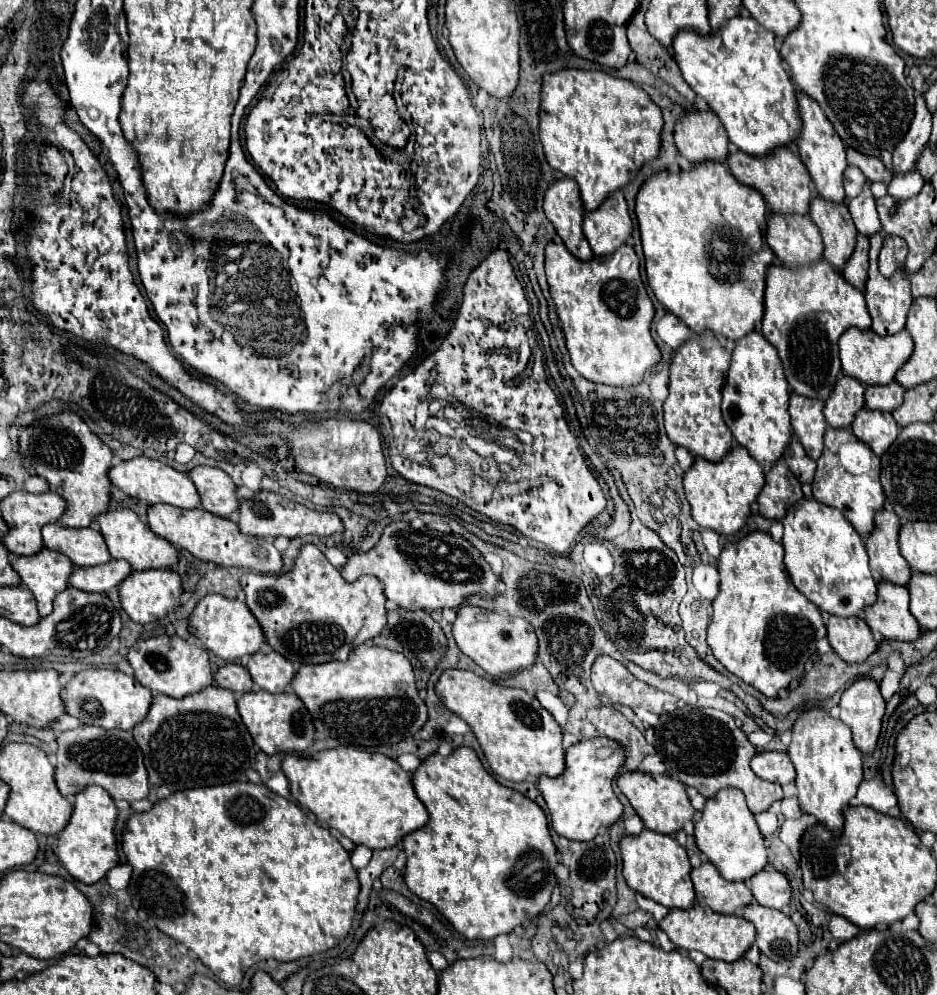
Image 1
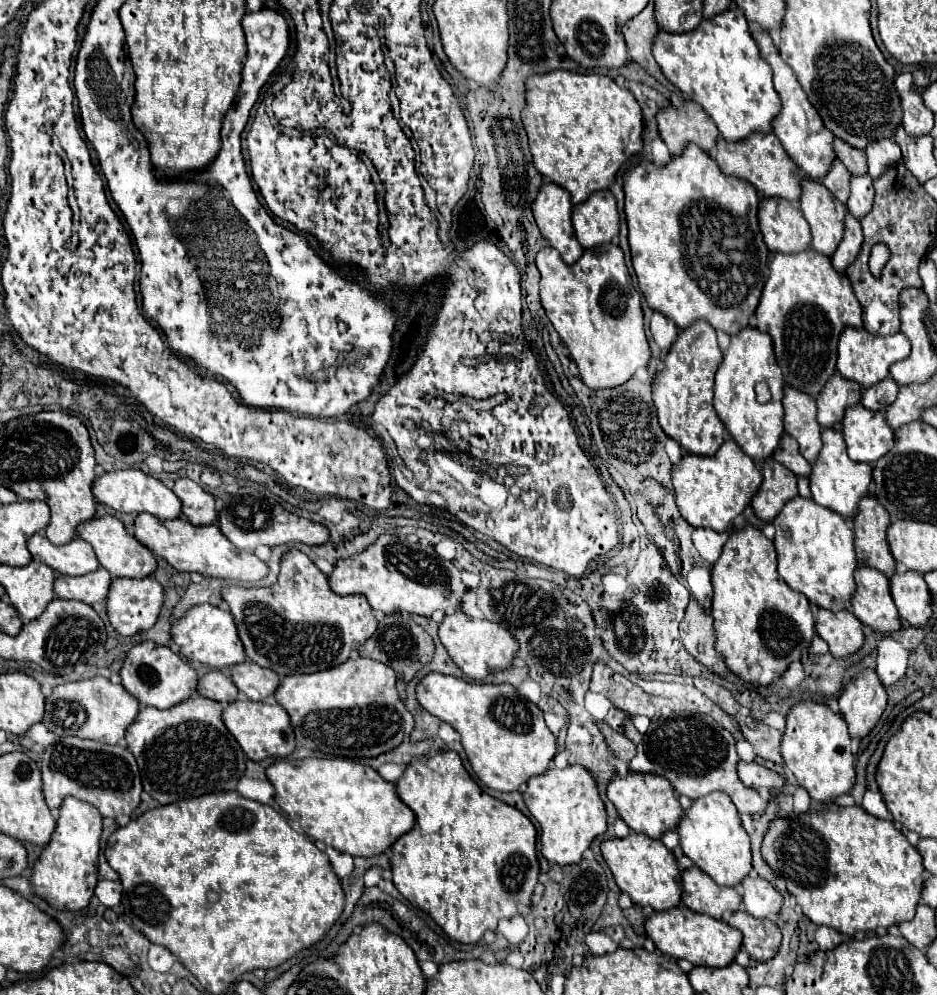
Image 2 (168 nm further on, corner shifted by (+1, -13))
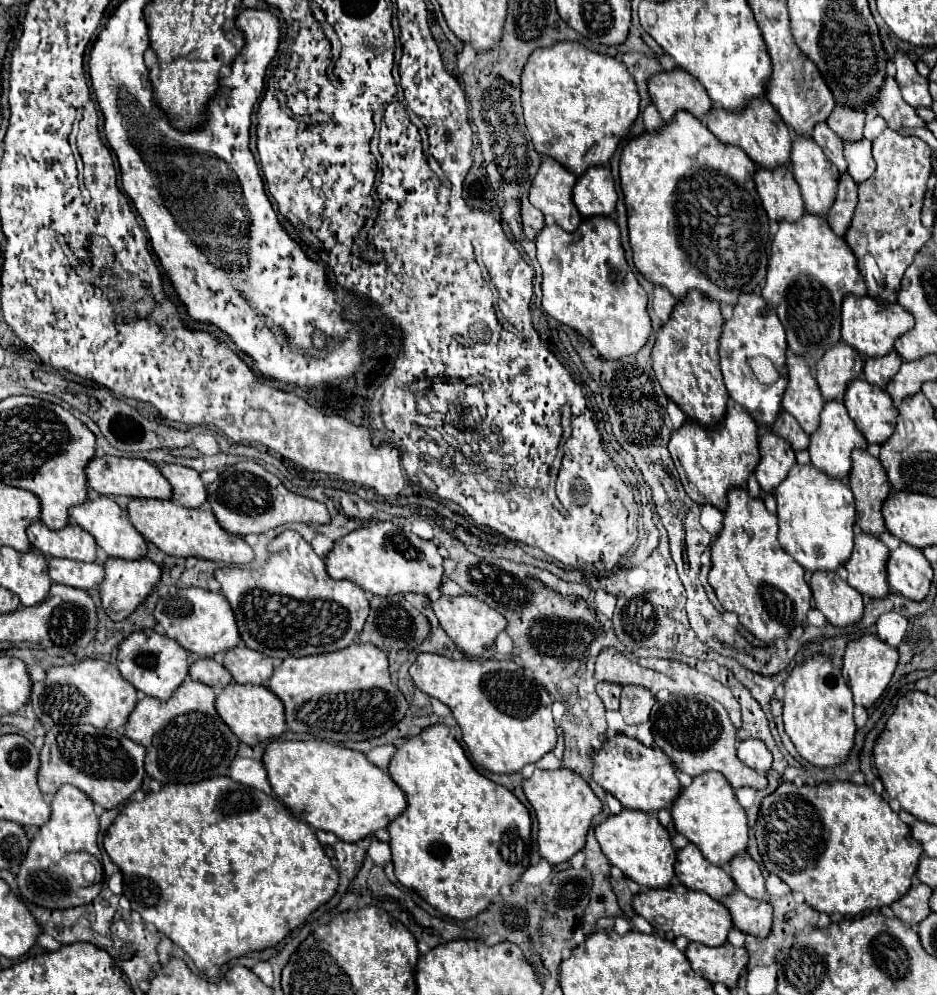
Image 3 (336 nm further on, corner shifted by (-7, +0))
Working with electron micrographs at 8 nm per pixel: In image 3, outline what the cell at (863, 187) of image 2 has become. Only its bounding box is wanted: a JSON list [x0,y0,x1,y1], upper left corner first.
[845,142,875,184]

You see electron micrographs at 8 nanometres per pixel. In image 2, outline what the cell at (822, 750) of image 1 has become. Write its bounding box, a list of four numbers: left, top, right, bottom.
[781,699,855,803]

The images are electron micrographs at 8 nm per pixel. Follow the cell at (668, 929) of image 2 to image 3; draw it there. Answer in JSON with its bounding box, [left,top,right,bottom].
[633,886,733,946]

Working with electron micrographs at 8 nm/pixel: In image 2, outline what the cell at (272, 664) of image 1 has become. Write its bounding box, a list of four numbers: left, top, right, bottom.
[231,661,279,701]

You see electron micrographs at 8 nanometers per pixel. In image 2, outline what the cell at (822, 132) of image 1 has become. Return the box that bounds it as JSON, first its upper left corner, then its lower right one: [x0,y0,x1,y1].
[751,31,835,181]

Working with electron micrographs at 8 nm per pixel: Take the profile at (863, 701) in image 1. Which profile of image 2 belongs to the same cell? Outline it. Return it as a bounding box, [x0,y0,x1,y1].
[839,669,887,739]

